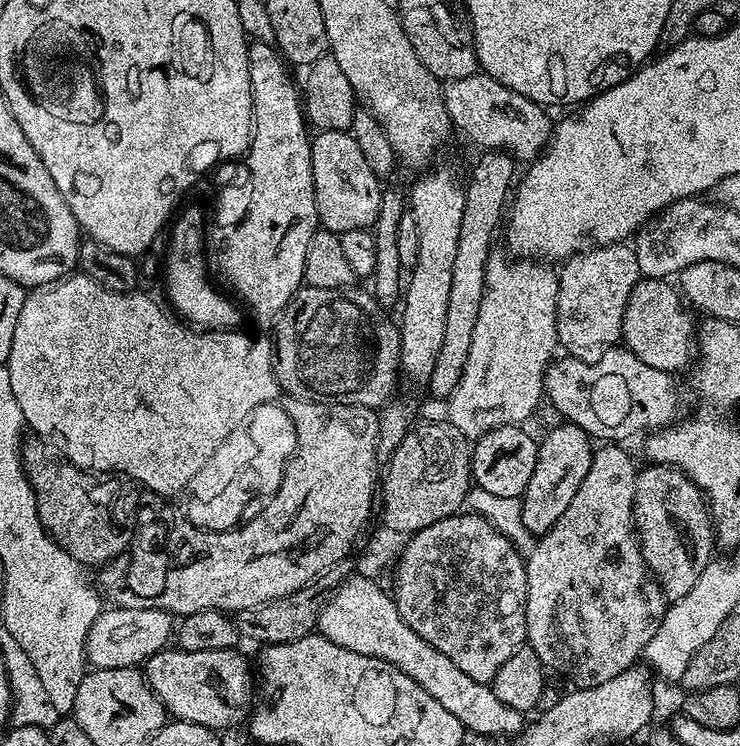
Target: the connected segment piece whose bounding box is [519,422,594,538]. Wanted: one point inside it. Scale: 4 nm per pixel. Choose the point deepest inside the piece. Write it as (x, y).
(562, 460)

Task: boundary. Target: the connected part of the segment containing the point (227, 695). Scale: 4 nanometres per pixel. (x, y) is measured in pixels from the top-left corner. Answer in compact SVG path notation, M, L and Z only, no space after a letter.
M169 646L151 656L142 671L152 693L164 705L165 713L177 720L189 720L191 724L201 724L213 730L232 728L249 719L254 708L252 695L258 692L254 668L248 665L247 658L240 651L239 647L234 647L182 652L179 647Z

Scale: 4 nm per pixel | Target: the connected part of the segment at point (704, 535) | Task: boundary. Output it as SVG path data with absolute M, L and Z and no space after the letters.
M649 463L636 474L632 522L644 555L645 569L669 601L681 600L694 590L702 570L714 558L714 529L700 487L684 472L668 464Z

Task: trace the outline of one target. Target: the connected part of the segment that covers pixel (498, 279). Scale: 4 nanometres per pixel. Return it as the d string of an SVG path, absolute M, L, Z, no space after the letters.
M496 254L489 255L484 279L484 297L474 326L474 342L468 351L466 366L458 386L447 397L447 423L453 424L462 435L479 438L490 430L507 424L523 425L532 416L544 396L544 372L558 352L556 339L556 303L558 302L558 272L544 262L519 258L511 264Z

